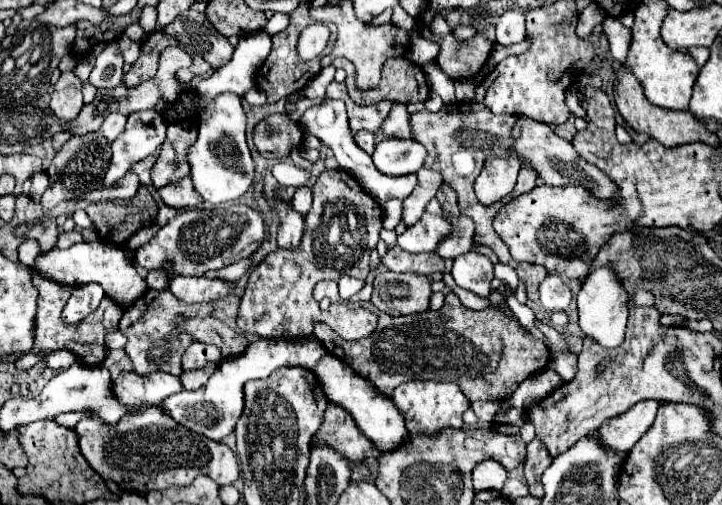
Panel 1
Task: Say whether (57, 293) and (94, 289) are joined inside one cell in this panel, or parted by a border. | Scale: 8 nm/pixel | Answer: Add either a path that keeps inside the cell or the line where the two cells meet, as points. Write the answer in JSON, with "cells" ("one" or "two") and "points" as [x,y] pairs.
{"cells":"two","points":[[73,287],[70,299],[61,311],[61,321],[69,325],[76,325],[84,321],[98,308],[105,295]]}

